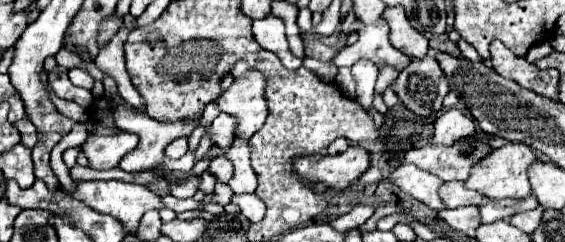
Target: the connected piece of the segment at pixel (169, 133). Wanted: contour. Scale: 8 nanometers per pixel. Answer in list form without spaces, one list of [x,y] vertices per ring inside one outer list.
[[[104,72],[104,96],[110,98],[116,108],[114,108],[114,124],[120,128],[120,130],[126,130],[126,132],[134,132],[140,136],[140,142],[138,142],[138,148],[128,152],[128,156],[124,160],[120,160],[120,168],[124,172],[142,172],[142,170],[150,170],[150,168],[156,168],[162,164],[162,158],[164,158],[164,148],[170,144],[175,138],[182,136],[189,136],[198,122],[156,122],[152,118],[148,118],[146,114],[140,114],[140,112],[132,112],[130,106],[126,108],[126,104],[122,102],[122,98],[118,96],[118,90],[116,90],[116,82],[112,80],[112,76],[108,76]]]

